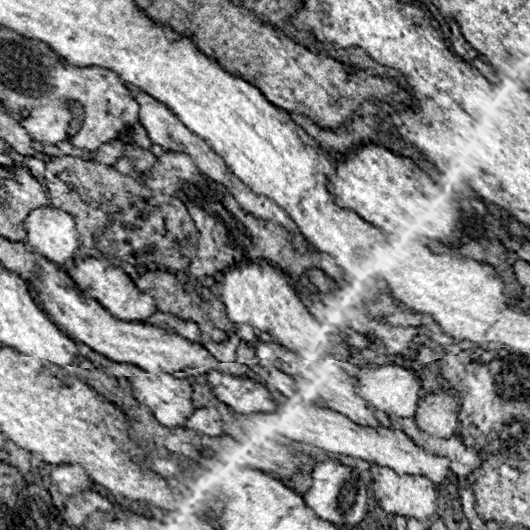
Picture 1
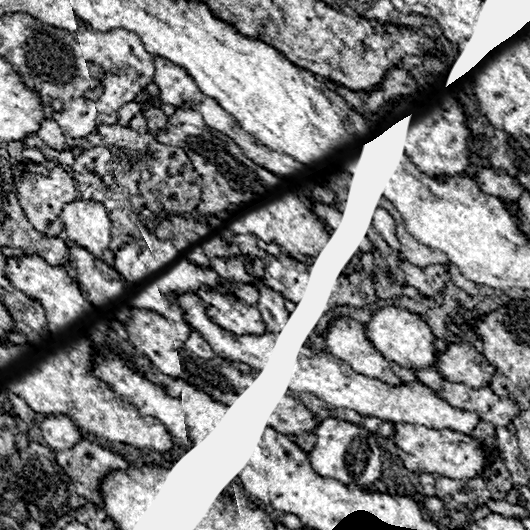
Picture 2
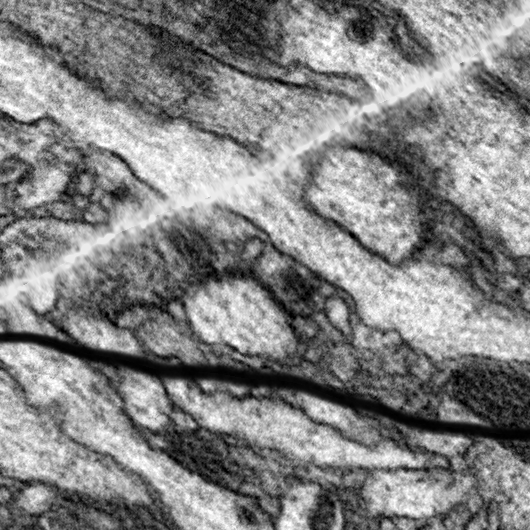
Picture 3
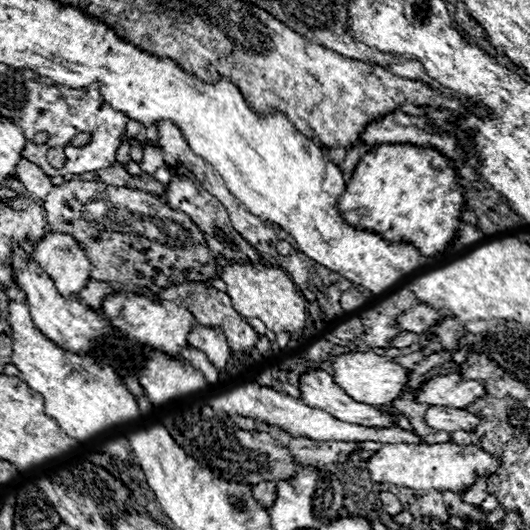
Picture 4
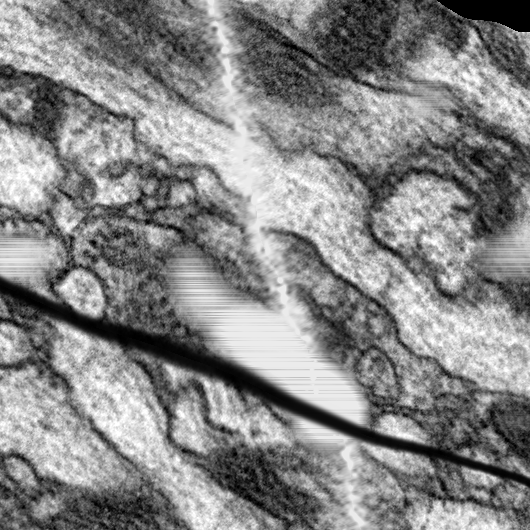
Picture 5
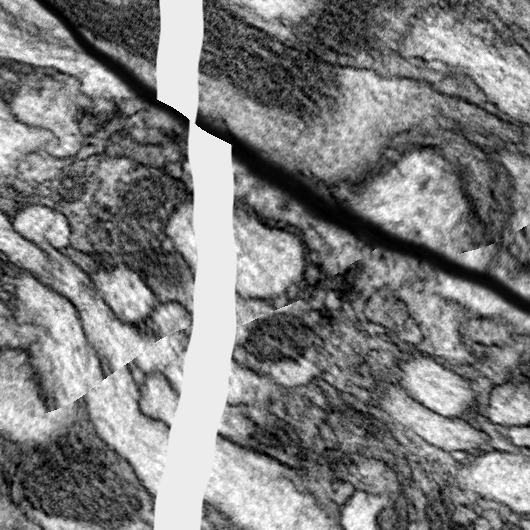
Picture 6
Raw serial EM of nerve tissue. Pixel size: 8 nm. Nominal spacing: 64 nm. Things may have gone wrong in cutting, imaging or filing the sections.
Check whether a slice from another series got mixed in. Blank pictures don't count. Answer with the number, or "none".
none

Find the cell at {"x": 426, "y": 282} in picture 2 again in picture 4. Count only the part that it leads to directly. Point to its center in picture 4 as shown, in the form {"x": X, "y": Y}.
{"x": 417, "y": 321}

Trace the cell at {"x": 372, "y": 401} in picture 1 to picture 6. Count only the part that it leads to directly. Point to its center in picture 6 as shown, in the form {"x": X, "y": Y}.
{"x": 443, "y": 391}

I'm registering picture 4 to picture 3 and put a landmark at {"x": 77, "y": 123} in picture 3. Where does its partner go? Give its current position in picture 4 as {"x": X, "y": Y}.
{"x": 126, "y": 85}

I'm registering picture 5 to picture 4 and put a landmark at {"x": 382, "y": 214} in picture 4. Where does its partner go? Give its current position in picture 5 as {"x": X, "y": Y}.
{"x": 406, "y": 239}

